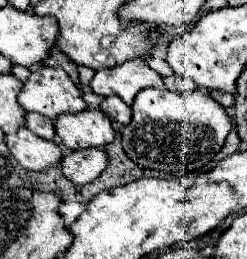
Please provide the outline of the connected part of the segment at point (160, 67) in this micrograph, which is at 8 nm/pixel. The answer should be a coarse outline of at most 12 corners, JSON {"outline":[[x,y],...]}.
{"outline":[[149,58],[149,64],[157,74],[169,76],[171,68],[163,58]]}

